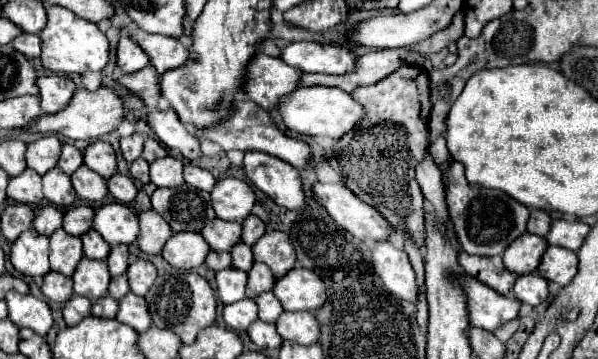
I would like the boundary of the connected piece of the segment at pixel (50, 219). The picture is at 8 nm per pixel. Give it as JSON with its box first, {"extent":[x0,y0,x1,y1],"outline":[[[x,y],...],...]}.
{"extent":[34,204,62,236],"outline":[[[46,204],[46,206],[42,206],[42,208],[38,208],[36,210],[36,216],[34,216],[34,228],[40,232],[40,234],[44,234],[44,236],[48,236],[48,234],[52,234],[54,230],[58,230],[58,228],[62,228],[62,212],[56,208],[56,206],[50,206],[50,204]]]}

